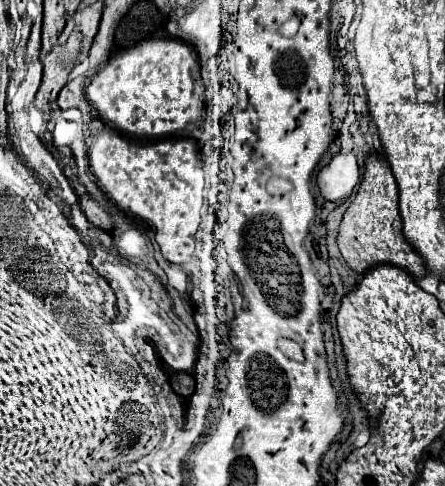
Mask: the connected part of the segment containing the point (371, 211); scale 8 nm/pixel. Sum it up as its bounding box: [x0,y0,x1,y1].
[338,153,426,277]

